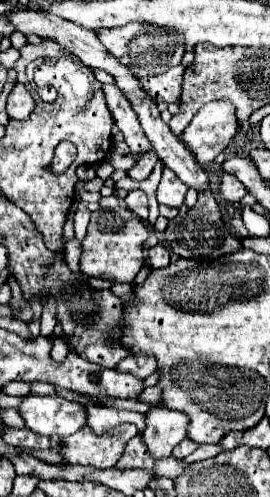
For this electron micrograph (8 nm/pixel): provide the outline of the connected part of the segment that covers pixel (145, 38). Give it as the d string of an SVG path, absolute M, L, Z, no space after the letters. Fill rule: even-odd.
M129 23L121 29L95 29L95 35L103 43L103 47L137 77L157 75L161 71L167 71L167 69L179 65L183 51L185 51L181 37L177 33L165 31L161 27L153 27L149 23Z

